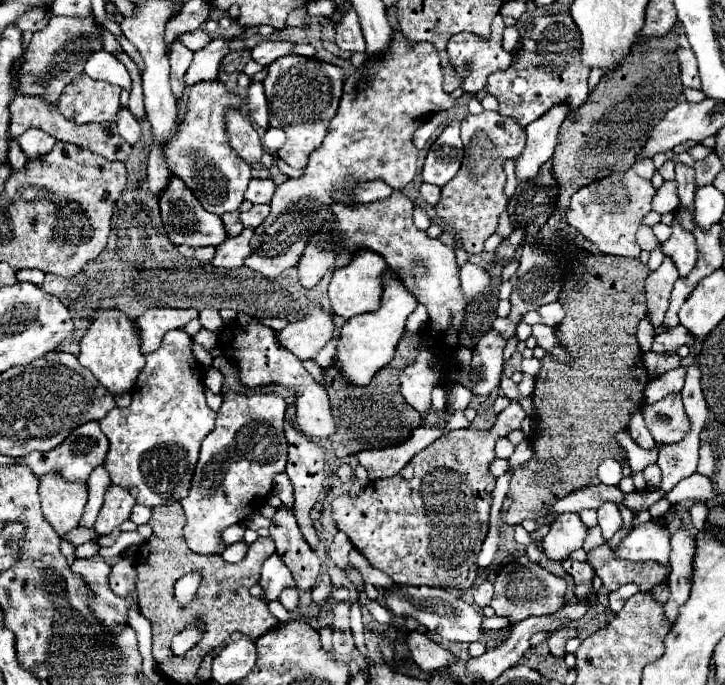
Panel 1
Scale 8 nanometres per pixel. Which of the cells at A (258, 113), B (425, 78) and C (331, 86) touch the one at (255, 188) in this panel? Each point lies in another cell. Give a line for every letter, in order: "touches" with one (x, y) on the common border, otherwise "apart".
A: apart
B: touches (272, 195)
C: apart

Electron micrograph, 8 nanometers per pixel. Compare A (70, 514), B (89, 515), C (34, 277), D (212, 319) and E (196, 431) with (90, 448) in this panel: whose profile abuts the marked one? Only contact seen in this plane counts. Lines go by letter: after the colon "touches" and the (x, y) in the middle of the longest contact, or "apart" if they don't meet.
A: touches (62, 476)
B: touches (93, 470)
C: apart
D: apart
E: touches (107, 439)

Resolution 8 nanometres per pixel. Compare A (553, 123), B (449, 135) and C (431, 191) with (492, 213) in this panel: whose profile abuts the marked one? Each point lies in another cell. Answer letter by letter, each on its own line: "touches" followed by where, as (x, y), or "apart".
A: touches (525, 143)
B: touches (460, 165)
C: touches (439, 198)

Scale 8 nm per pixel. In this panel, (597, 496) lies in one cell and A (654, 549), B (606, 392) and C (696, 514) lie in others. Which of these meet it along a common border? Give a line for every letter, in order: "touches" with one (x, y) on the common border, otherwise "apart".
A: apart
B: touches (571, 492)
C: apart

